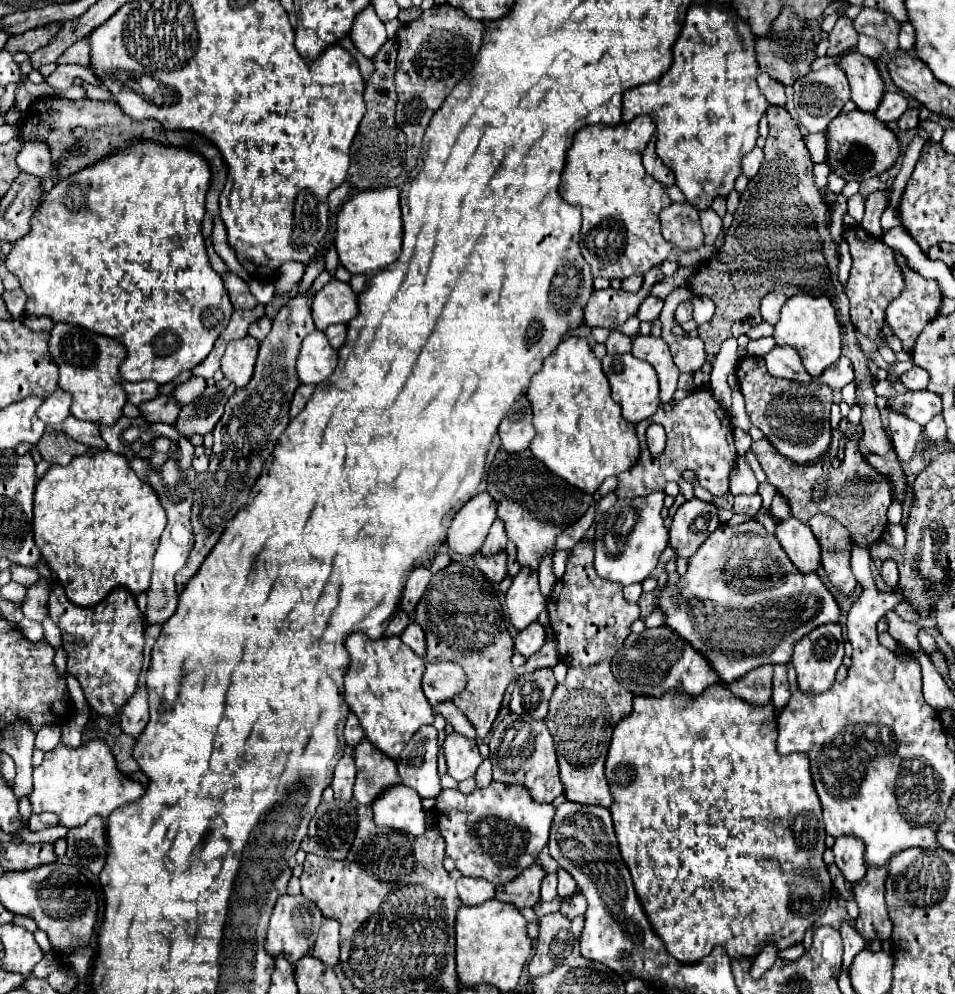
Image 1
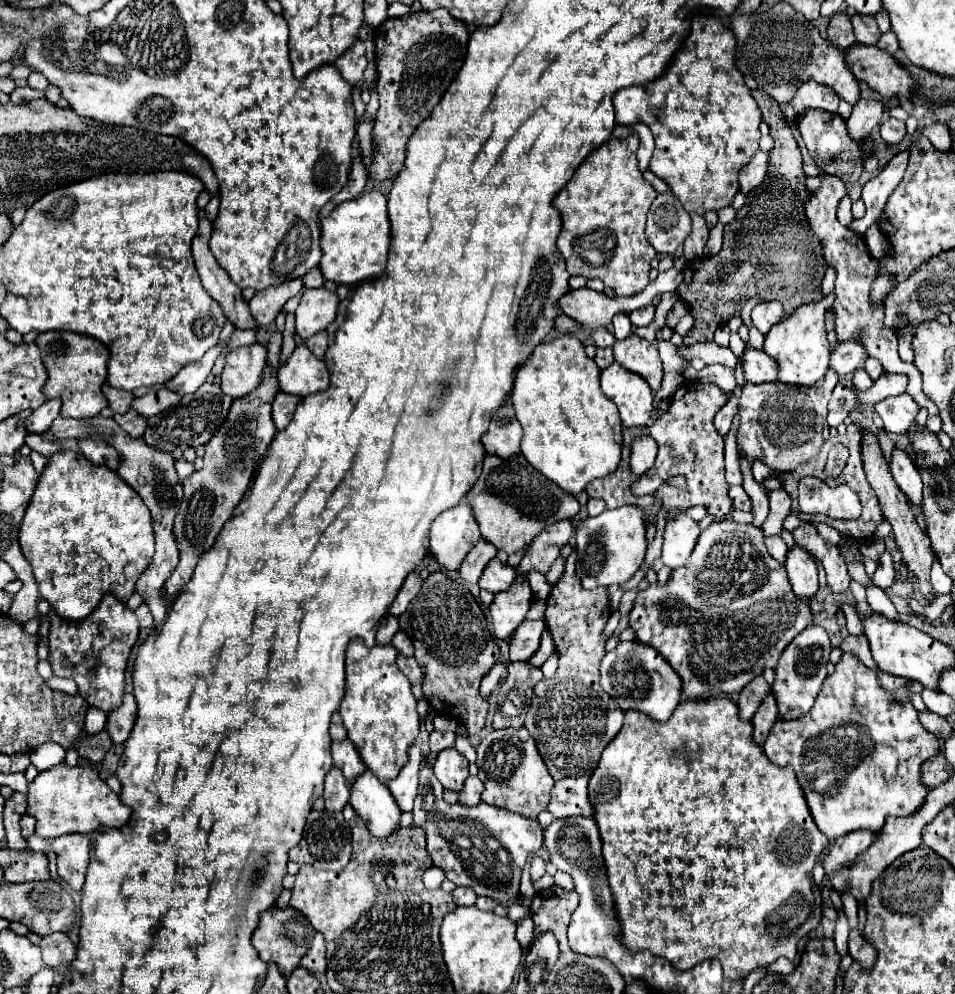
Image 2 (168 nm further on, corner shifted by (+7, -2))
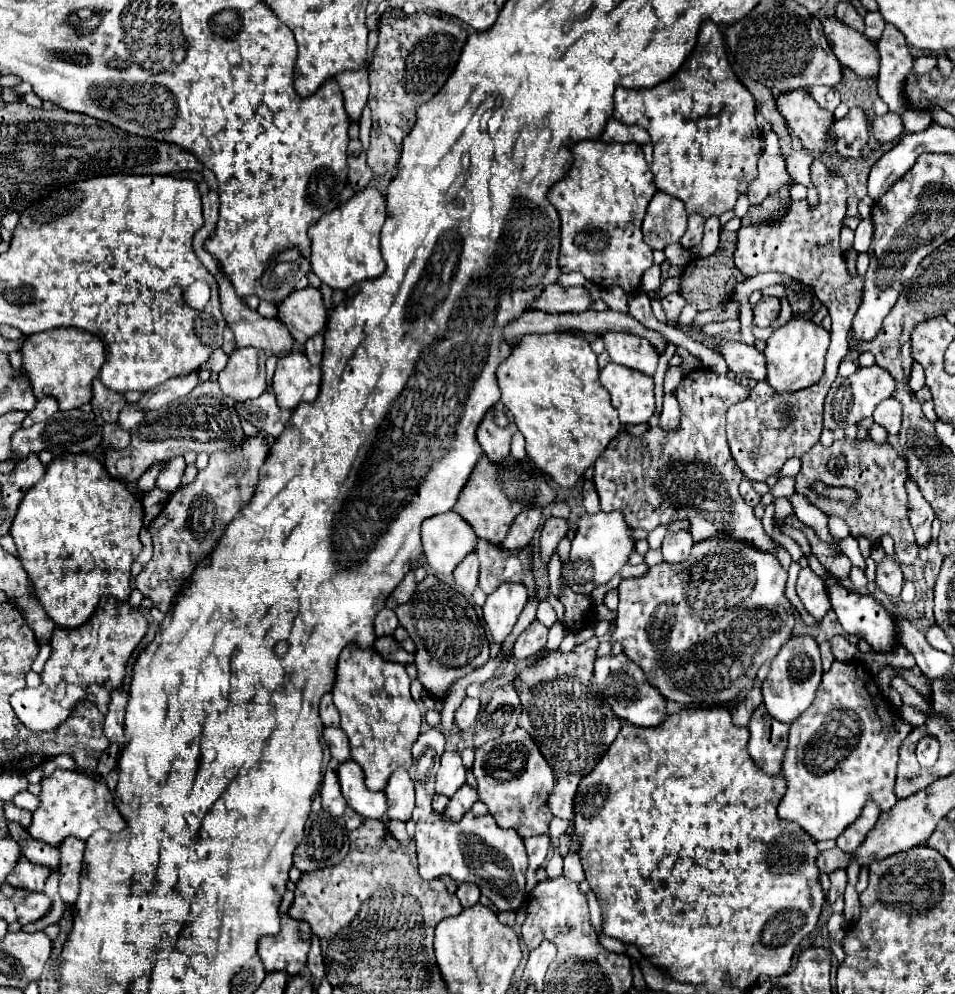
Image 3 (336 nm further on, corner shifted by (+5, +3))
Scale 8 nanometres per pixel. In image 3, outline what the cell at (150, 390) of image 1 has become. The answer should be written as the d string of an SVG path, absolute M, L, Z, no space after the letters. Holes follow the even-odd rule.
M95 377L91 407L93 407L93 413L99 415L105 423L113 423L119 417L119 411L125 407L125 397L115 395L113 391L107 391L103 383L99 383L99 377Z

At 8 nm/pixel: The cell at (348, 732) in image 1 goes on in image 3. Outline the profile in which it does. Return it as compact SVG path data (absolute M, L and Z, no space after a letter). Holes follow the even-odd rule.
M331 693L323 695L323 699L321 699L321 721L323 721L323 725L331 725L331 727L339 725L339 713L337 713L337 707L333 705Z

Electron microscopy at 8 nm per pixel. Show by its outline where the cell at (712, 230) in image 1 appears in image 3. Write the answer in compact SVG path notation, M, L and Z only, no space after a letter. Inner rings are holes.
M691 213L689 219L687 219L687 231L679 239L679 243L683 247L693 247L693 245L701 243L701 239L703 239L703 225L705 225L705 219L699 213Z

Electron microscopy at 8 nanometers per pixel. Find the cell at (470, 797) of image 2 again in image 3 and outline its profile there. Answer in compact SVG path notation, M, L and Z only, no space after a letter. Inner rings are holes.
M467 783L449 799L443 815L449 821L461 821L461 817L473 807L473 803L477 801L477 791L471 789Z

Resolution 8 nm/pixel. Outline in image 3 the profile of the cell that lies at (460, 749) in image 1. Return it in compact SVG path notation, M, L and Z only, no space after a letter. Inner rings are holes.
M445 751L441 757L441 767L437 771L437 779L435 779L435 793L453 797L455 791L461 789L461 785L465 783L465 777L467 777L467 771L461 763L459 753Z

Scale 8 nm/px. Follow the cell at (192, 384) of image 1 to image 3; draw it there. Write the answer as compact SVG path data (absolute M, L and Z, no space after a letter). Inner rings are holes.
M125 405L123 411L121 411L121 415L119 415L117 425L119 425L119 429L129 431L129 429L133 429L137 423L141 423L143 415L145 415L143 411L131 411L131 405Z

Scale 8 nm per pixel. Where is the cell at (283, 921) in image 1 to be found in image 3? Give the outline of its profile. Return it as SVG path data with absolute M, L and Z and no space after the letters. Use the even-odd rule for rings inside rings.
M281 915L281 931L259 939L259 957L265 971L285 971L295 977L303 971L311 945L311 929L303 921Z

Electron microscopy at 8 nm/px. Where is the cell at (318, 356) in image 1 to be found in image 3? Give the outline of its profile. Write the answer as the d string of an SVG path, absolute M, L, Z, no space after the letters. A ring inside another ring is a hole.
M299 349L283 355L277 361L273 375L273 393L277 405L295 409L299 403L313 403L321 385L321 367L311 365Z

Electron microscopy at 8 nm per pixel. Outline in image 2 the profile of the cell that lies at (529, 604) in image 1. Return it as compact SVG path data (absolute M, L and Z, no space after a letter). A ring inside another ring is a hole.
M517 576L515 582L505 592L495 594L495 600L489 606L489 610L497 638L505 640L515 632L515 628L525 620L531 608L531 600L533 592L525 576Z

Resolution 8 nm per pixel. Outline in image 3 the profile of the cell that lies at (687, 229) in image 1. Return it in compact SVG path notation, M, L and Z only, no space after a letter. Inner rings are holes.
M661 191L651 199L643 219L643 241L651 249L665 249L677 243L687 227L687 213L679 199L671 199Z

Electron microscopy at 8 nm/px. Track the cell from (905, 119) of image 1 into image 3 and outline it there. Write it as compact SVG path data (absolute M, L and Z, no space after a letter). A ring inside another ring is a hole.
M885 113L881 117L875 117L871 121L871 129L873 129L873 137L879 141L879 143L891 143L895 141L897 137L903 135L903 121L901 121L901 115L897 113Z

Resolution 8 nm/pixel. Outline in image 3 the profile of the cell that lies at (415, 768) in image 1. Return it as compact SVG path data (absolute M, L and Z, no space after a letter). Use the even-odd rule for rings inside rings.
M395 771L385 787L387 795L387 815L389 819L409 821L415 807L413 781L407 771Z

